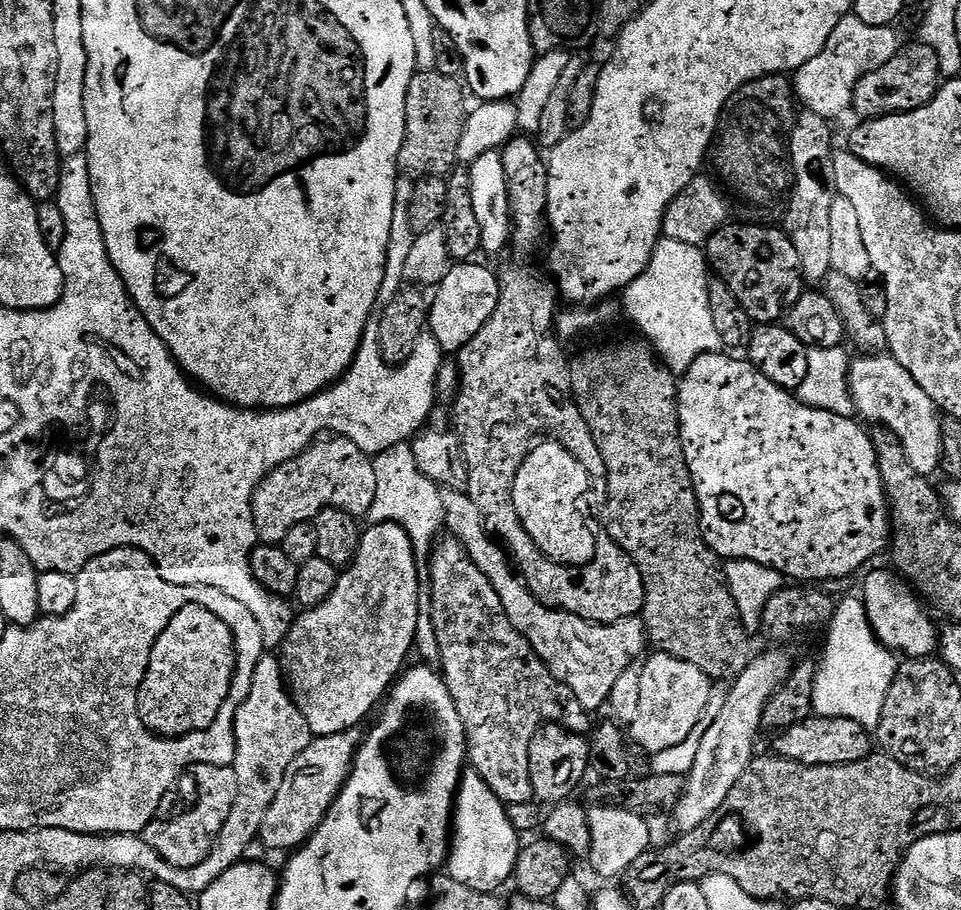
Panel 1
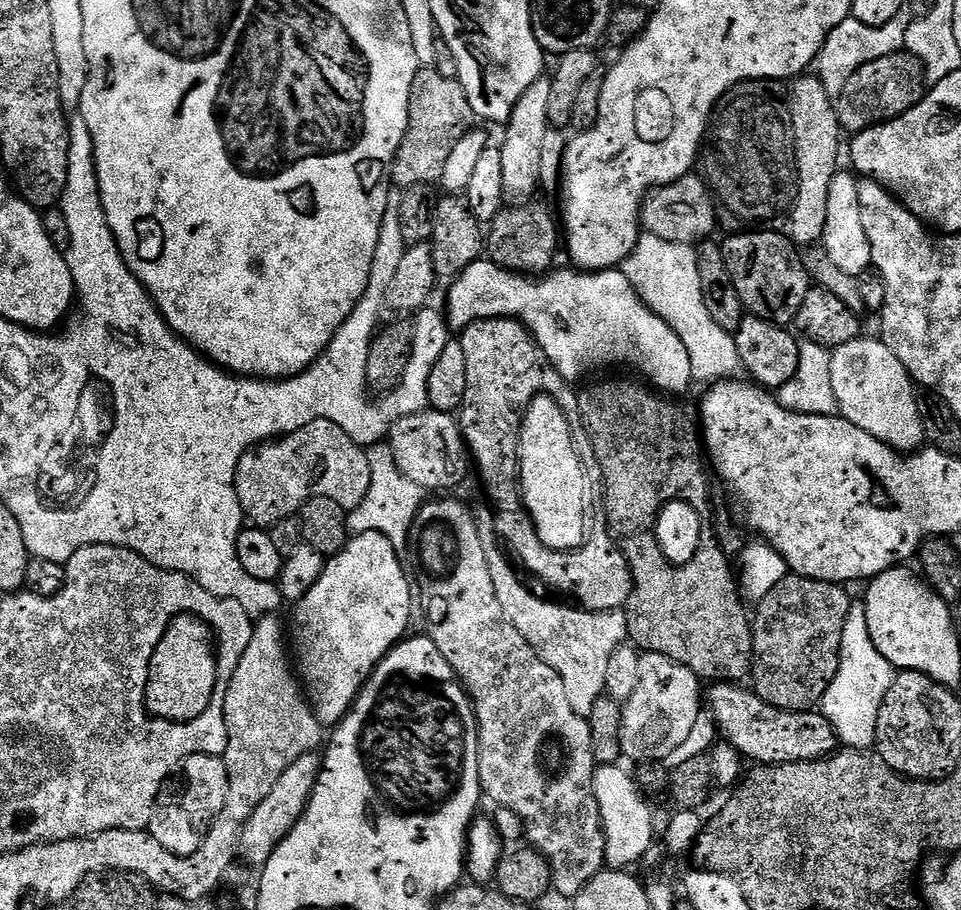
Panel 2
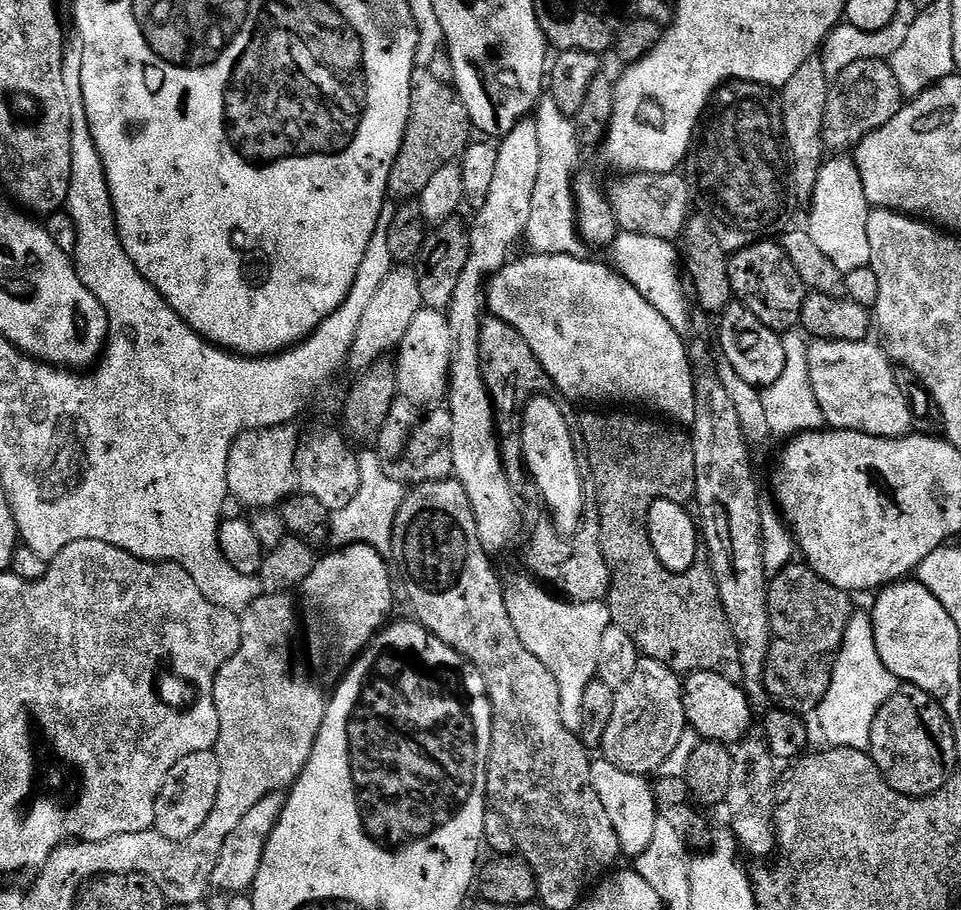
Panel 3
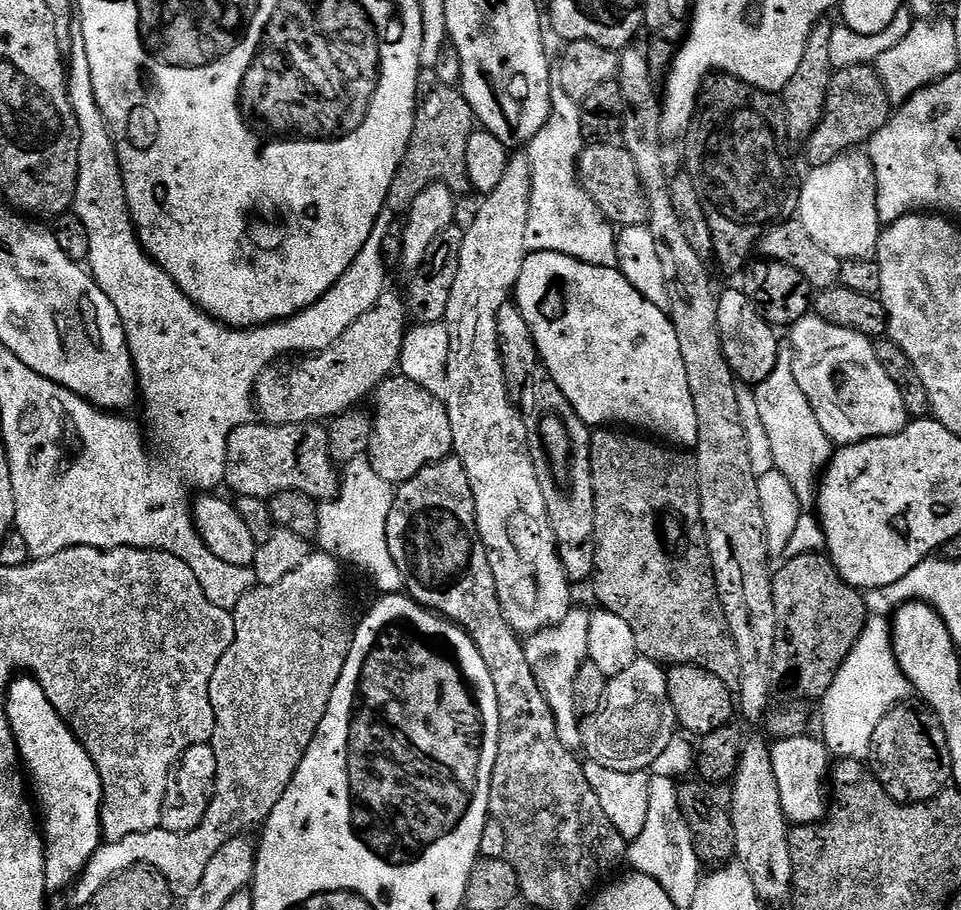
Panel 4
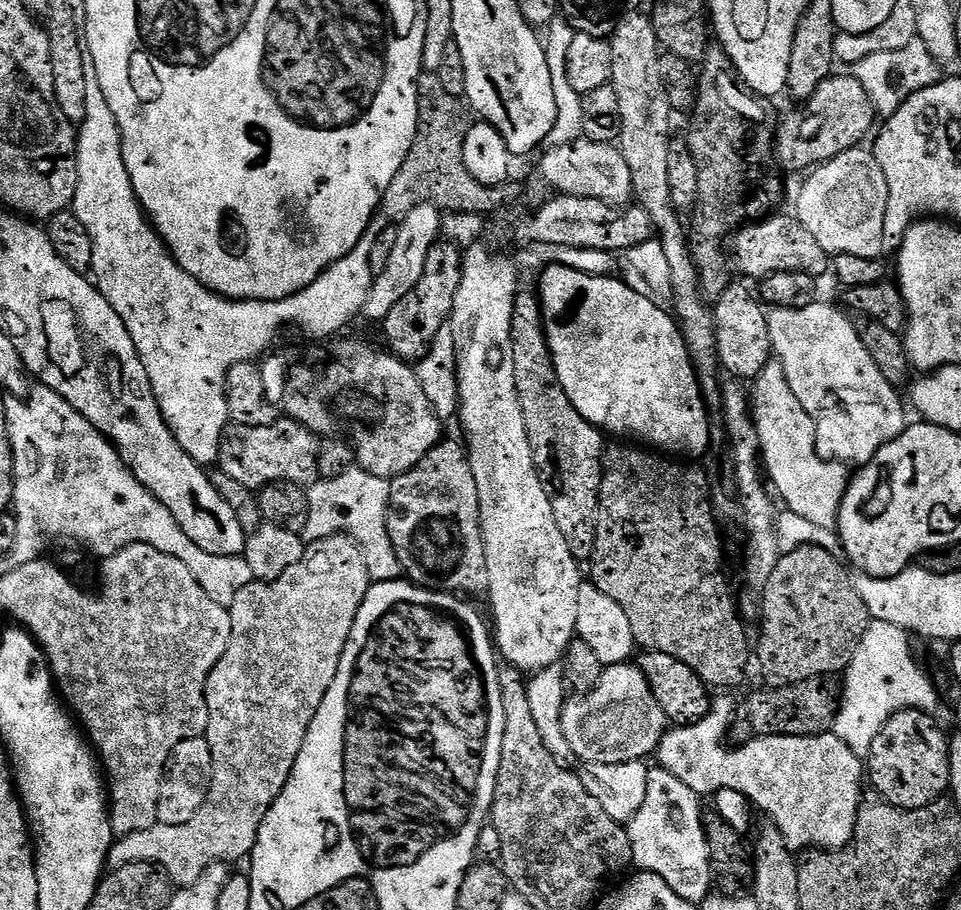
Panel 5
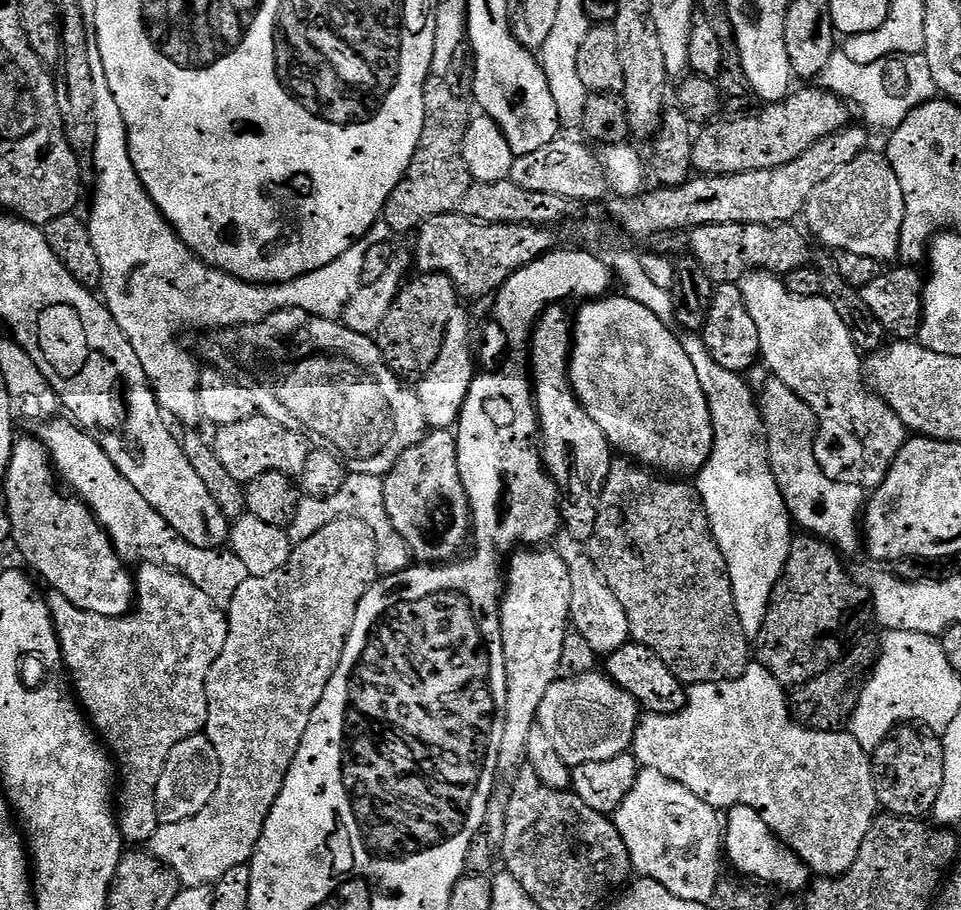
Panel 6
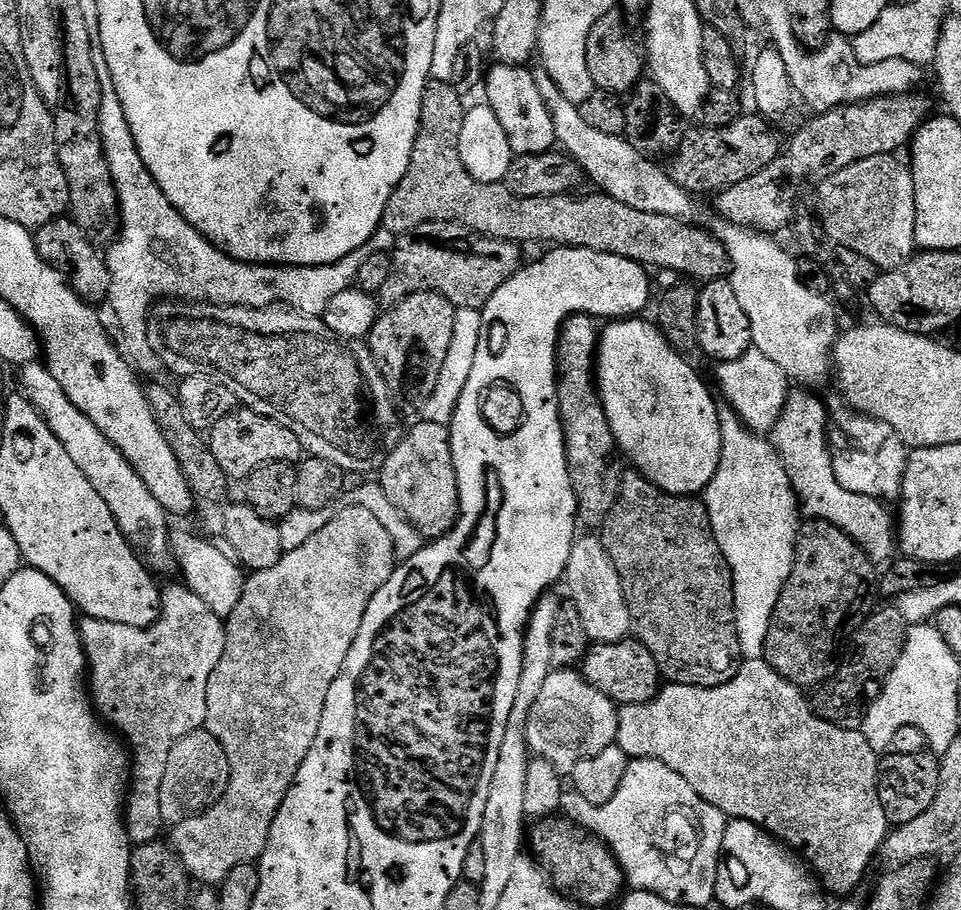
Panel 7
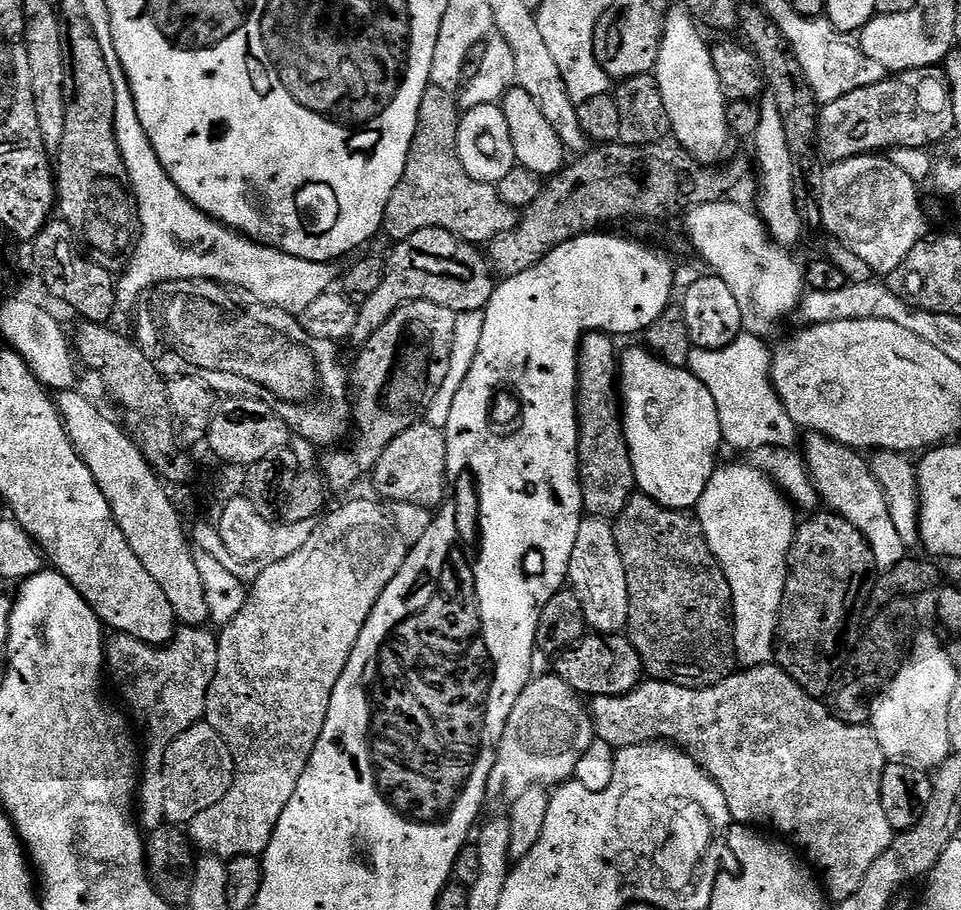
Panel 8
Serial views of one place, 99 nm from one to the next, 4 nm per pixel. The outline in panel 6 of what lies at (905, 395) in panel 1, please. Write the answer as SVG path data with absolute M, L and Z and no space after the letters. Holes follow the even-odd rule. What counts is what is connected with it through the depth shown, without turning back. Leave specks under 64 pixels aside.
M757 270L744 277L740 289L746 302L746 310L750 310L750 318L754 318L754 326L758 326L758 342L763 367L775 379L786 382L806 406L816 415L816 445L814 454L820 469L831 480L842 484L853 484L865 490L875 489L883 482L888 467L904 448L910 433L905 428L902 418L894 414L894 410L882 397L876 395L866 379L866 364L860 360L860 352L856 349L857 337L847 328L834 307L822 295L814 298L798 298L786 290L783 279L779 275Z

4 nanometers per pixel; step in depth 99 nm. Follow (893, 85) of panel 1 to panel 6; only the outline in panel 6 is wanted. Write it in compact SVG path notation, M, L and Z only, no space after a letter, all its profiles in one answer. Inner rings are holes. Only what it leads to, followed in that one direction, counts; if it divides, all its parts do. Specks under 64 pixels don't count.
M819 86L800 87L789 92L777 104L764 104L763 112L758 113L757 116L736 116L733 120L716 118L704 124L692 142L693 169L706 176L729 176L730 174L757 172L786 166L786 162L794 162L794 158L806 154L806 150L810 150L810 146L814 146L814 142L849 127L848 112L850 113L850 108L839 96L835 96L833 92L828 92Z

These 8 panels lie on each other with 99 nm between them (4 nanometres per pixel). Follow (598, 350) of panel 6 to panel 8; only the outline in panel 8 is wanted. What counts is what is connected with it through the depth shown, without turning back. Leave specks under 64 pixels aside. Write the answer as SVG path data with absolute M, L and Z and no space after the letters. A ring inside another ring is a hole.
M647 347L632 348L618 360L618 392L622 397L624 437L634 468L637 489L668 509L689 511L695 509L715 472L716 456L724 438L719 426L714 397L687 367L675 368L662 362Z

